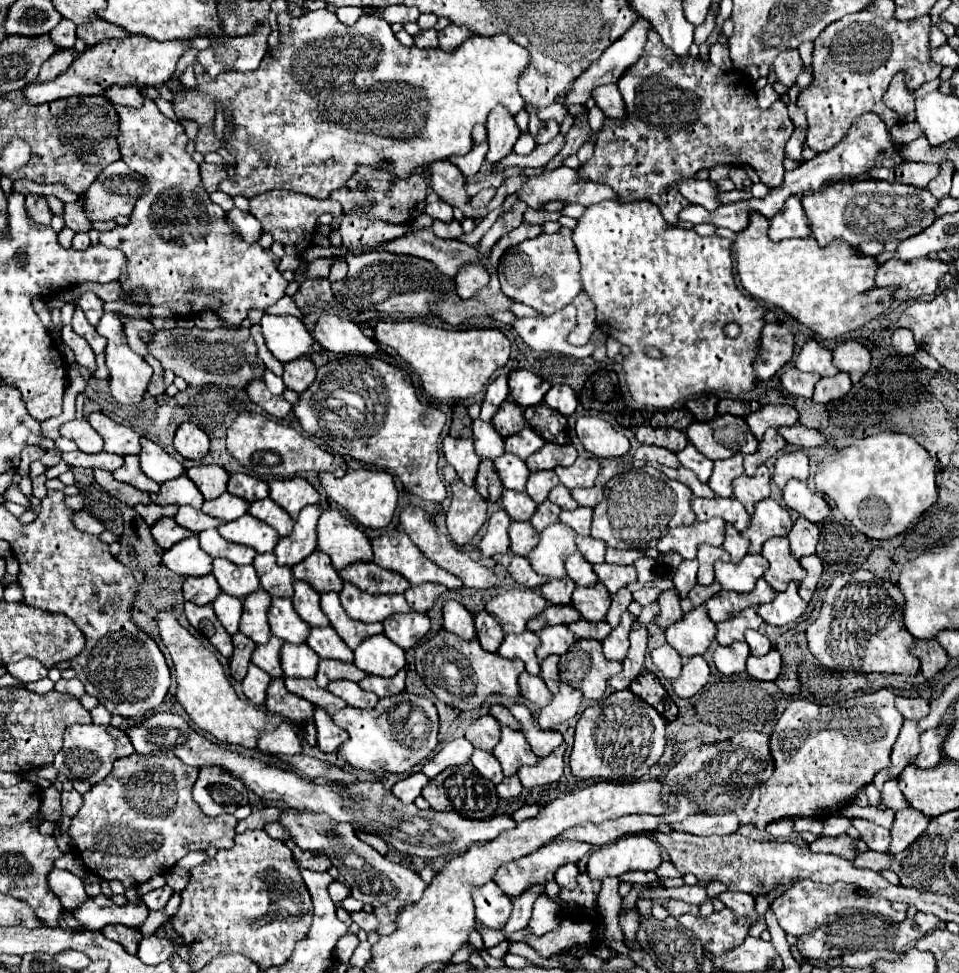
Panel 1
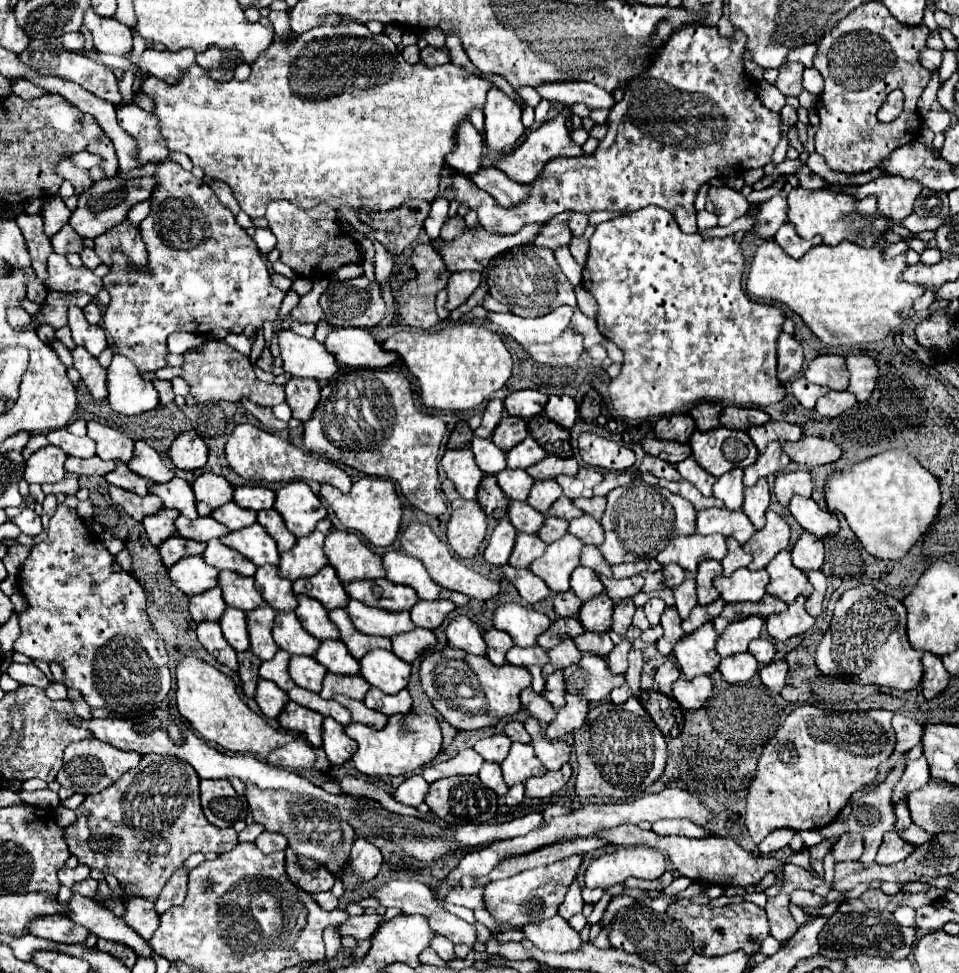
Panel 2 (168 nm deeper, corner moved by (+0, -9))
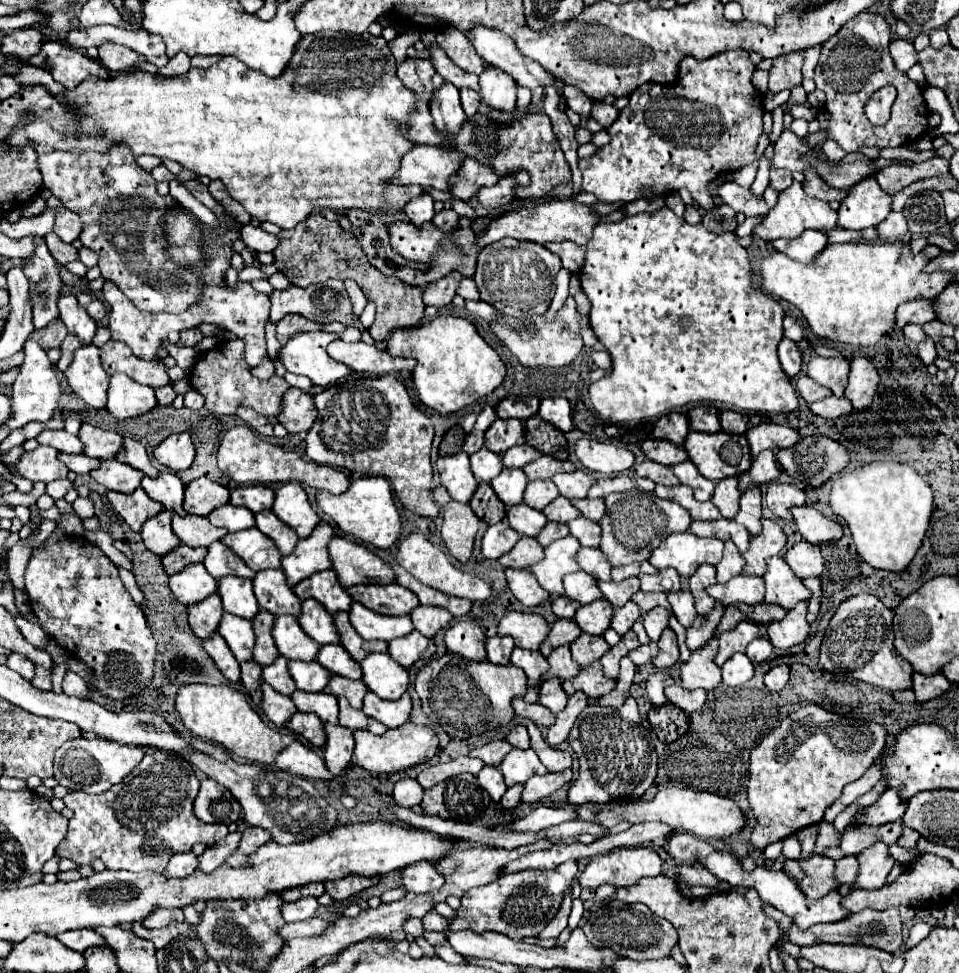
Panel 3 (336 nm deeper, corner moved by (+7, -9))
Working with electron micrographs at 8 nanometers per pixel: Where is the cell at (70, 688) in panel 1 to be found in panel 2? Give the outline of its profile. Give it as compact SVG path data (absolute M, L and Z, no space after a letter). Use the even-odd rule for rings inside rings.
M51 683L47 689L45 689L47 697L57 701L57 699L67 699L67 687L63 683Z

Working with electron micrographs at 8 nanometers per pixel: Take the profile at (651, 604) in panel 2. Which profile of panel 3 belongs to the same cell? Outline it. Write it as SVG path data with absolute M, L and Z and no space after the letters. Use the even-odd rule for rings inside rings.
M656 607L648 613L648 617L644 619L644 627L646 627L646 633L652 641L660 639L662 631L668 627L668 619L670 619L670 611L664 607Z

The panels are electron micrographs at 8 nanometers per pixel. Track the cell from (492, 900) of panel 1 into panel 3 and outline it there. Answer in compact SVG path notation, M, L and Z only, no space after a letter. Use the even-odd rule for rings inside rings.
M416 863L402 871L402 889L414 893L430 893L444 885L444 877L438 875L434 863Z

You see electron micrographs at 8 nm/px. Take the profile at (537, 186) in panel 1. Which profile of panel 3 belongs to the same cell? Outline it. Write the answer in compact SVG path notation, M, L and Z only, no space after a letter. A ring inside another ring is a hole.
M418 145L408 155L404 155L400 163L400 171L396 171L396 179L392 183L400 185L430 185L438 191L448 191L448 177L464 163L464 155L458 151L448 151L440 147L428 147L428 145Z

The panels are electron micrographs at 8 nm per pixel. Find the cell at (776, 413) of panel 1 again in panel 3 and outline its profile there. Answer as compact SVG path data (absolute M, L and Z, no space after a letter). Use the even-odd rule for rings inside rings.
M760 423L756 427L752 427L748 433L748 443L750 443L750 451L752 457L758 457L760 451L764 449L788 449L792 445L798 443L800 435L788 427L788 425L776 425L776 423Z

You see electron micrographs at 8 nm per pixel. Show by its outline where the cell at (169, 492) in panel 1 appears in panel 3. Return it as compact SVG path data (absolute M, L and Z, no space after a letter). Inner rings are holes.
M160 473L156 479L144 477L142 479L142 489L158 503L164 505L164 509L176 511L178 515L184 515L186 511L182 509L184 501L184 483L180 481L178 475L174 473Z

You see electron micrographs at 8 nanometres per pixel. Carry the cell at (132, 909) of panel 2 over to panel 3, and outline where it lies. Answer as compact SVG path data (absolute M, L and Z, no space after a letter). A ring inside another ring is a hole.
M160 909L160 911L154 911L150 917L146 917L142 921L142 925L148 929L158 929L158 927L170 925L174 921L184 921L184 915L180 909Z

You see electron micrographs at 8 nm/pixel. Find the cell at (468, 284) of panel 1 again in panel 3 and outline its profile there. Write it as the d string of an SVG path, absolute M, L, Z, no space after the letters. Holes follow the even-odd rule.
M452 271L446 277L428 283L426 289L424 289L424 303L434 305L438 309L450 305L450 301L456 295L456 287L458 287L460 279L462 279L462 275L458 271Z

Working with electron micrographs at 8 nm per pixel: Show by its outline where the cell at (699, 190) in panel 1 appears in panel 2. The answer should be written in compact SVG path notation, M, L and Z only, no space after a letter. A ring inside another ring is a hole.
M711 187L709 201L713 203L713 207L717 211L719 225L733 223L737 217L745 215L747 207L749 207L749 201L731 187Z

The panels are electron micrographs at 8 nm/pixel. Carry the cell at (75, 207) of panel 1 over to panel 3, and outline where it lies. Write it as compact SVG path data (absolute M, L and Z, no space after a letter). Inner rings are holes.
M48 233L46 245L48 245L50 255L52 255L52 257L56 259L56 263L60 263L60 265L66 265L66 263L78 259L76 247L74 247L74 245L68 245L68 243L64 243L64 241L60 241L54 233Z

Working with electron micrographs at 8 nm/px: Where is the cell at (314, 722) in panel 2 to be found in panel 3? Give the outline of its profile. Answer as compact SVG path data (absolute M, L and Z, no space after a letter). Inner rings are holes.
M294 713L292 719L286 723L286 727L298 735L304 735L314 747L324 747L326 735L322 721L312 713Z

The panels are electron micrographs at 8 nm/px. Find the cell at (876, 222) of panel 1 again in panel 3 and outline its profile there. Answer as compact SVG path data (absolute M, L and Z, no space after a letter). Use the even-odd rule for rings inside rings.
M792 183L788 189L784 189L778 195L776 205L768 211L766 219L762 223L758 223L754 227L754 235L758 235L764 241L774 241L774 239L794 239L798 235L802 235L802 231L806 229L836 229L836 211L830 209L830 205L826 201L808 197L802 189L800 183Z

